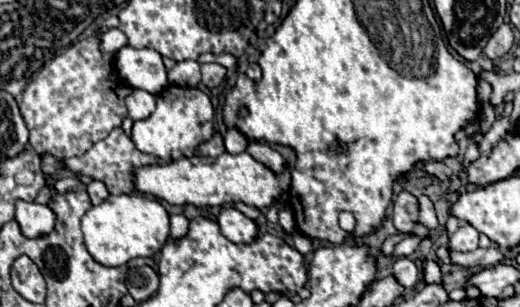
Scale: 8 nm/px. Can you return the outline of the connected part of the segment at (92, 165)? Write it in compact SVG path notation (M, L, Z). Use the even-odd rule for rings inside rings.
M116 127L116 129L112 129L112 133L106 139L94 143L86 153L72 157L72 159L62 159L62 169L68 169L76 175L86 175L90 179L98 179L108 187L108 191L112 195L120 195L120 193L134 191L134 171L138 167L156 165L156 163L160 163L158 157L152 157L148 153L140 153L136 149L136 145L132 143L132 139L122 131L122 127Z

